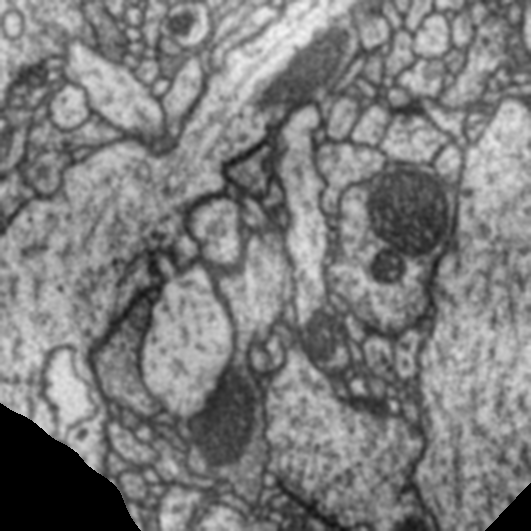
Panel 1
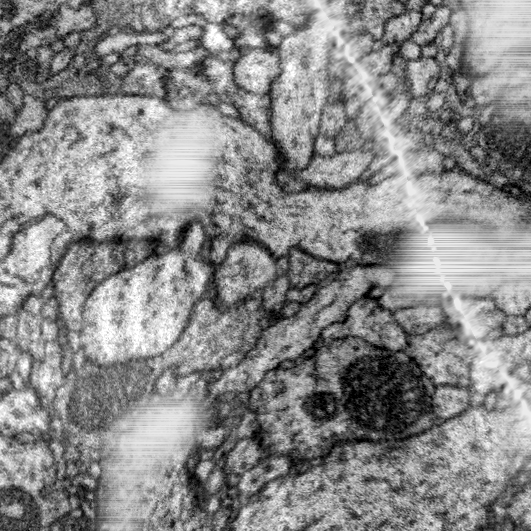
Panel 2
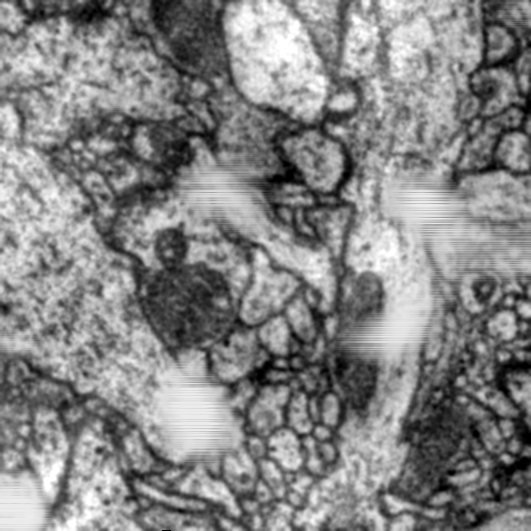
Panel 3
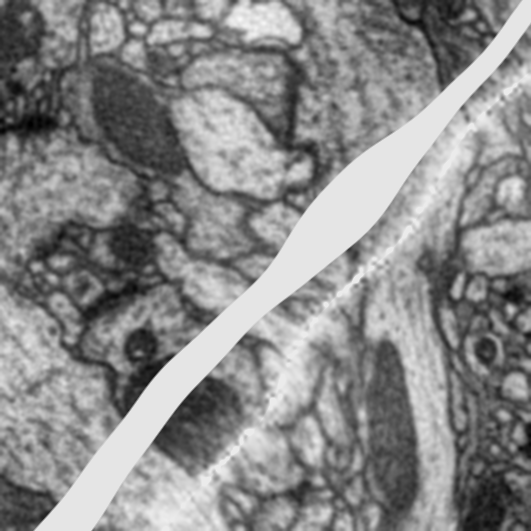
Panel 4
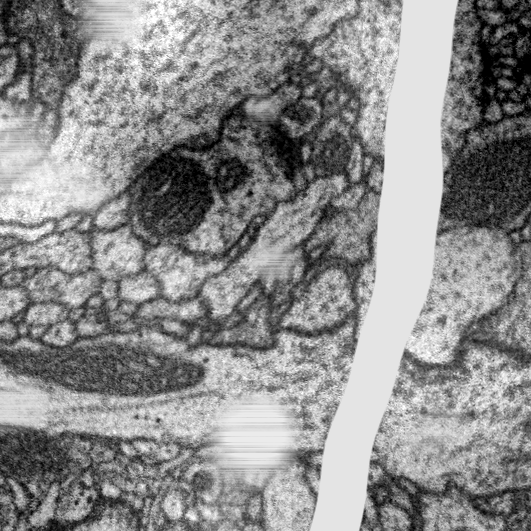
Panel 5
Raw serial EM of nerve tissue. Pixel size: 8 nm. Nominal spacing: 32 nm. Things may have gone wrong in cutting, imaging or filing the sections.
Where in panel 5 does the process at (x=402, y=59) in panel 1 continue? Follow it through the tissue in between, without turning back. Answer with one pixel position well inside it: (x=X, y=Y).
(x=47, y=314)

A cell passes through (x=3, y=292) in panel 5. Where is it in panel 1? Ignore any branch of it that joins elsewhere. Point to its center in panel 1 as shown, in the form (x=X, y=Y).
(x=432, y=38)

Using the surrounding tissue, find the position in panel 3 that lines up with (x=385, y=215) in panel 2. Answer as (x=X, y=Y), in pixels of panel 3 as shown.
(x=398, y=302)

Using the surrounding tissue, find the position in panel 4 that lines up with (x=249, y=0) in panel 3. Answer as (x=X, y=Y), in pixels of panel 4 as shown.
(x=187, y=91)

